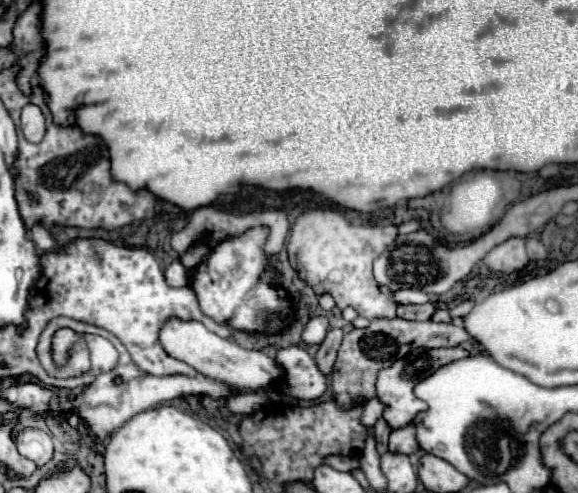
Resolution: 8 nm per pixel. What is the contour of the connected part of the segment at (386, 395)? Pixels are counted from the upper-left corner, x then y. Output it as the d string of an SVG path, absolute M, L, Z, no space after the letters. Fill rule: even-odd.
M450 347L450 349L414 349L412 353L408 353L406 357L394 361L390 367L382 369L378 373L378 381L376 381L376 397L382 401L384 405L384 413L382 413L382 419L388 423L388 427L394 431L394 429L402 429L402 425L410 425L412 419L420 413L420 411L426 411L428 405L422 403L420 399L414 397L412 389L416 383L420 383L424 377L430 377L434 371L438 371L440 367L452 363L452 361L458 361L458 359L464 359L468 357L470 353L462 347Z

